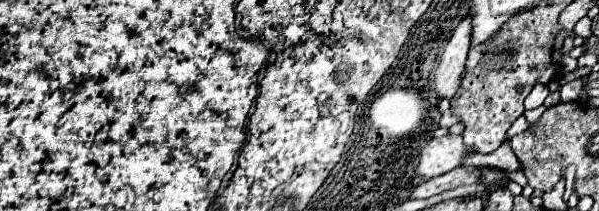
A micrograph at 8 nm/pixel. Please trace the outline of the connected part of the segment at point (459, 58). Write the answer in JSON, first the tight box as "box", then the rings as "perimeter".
{"box":[434,19,470,99],"perimeter":[[[462,19],[448,45],[444,47],[438,67],[434,69],[434,91],[442,99],[452,99],[456,89],[460,87],[460,75],[464,71],[466,55],[470,49],[470,33],[470,19]]]}

